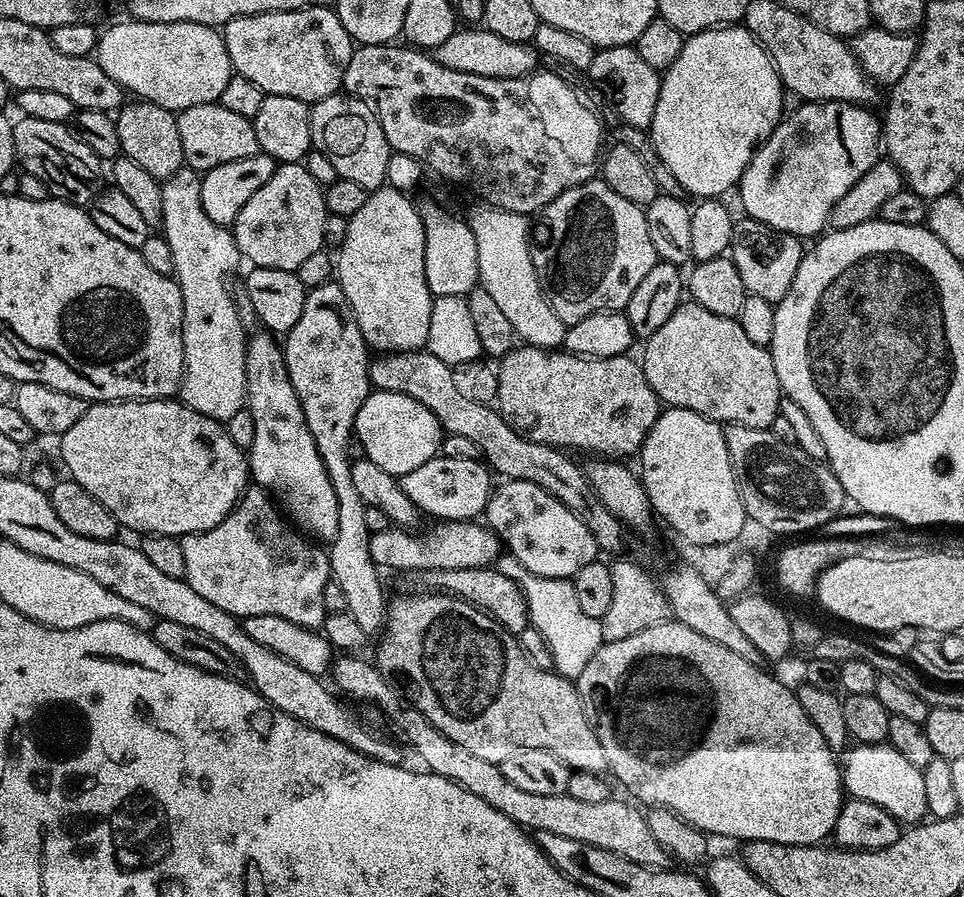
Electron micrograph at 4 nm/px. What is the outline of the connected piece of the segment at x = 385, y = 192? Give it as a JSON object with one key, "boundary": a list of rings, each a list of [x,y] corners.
{"boundary":[[[385,186],[369,191],[366,202],[358,209],[358,214],[348,217],[346,226],[346,238],[340,244],[334,256],[334,276],[340,285],[342,294],[346,294],[346,302],[350,302],[350,310],[362,330],[362,338],[368,343],[369,349],[377,353],[385,352],[418,352],[427,345],[428,335],[430,334],[430,310],[434,299],[432,292],[427,288],[424,279],[426,278],[426,267],[423,262],[423,224],[419,216],[419,210],[413,197],[406,192],[400,192],[397,188]]]}

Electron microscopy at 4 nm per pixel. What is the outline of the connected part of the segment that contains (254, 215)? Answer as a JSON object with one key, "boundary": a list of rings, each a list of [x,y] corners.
{"boundary":[[[303,163],[277,164],[274,174],[270,174],[270,182],[266,182],[266,186],[257,190],[250,202],[238,210],[238,218],[230,225],[230,231],[236,239],[241,257],[247,263],[249,260],[249,265],[295,273],[298,266],[302,266],[302,261],[310,258],[310,254],[318,254],[325,247],[324,231],[329,214],[324,201],[324,188],[310,178],[310,170],[306,170]]]}

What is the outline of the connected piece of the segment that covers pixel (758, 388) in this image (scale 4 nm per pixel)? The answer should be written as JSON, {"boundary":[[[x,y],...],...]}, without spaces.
{"boundary":[[[681,302],[674,314],[666,318],[666,323],[659,330],[654,330],[654,334],[647,337],[643,344],[642,367],[646,382],[650,382],[661,405],[694,410],[721,426],[741,424],[747,428],[768,430],[773,427],[772,423],[777,423],[782,393],[778,374],[774,374],[772,353],[768,348],[758,346],[746,338],[739,319],[710,314],[706,306],[695,302]]]}

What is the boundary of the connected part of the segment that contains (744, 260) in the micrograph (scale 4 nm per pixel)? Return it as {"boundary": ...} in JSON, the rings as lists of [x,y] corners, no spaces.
{"boundary":[[[737,219],[732,226],[730,255],[738,266],[738,274],[742,274],[745,293],[766,298],[766,302],[777,304],[786,294],[786,290],[790,290],[790,282],[794,282],[794,274],[805,254],[805,245],[800,244],[803,244],[801,237],[774,230],[757,220]]]}

